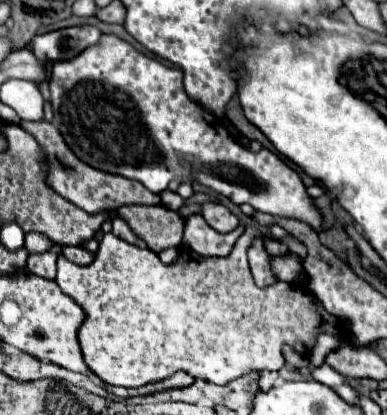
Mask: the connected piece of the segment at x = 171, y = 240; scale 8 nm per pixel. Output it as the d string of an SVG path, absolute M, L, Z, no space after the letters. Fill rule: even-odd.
M152 206L150 212L150 250L160 252L164 248L182 246L184 218L166 206Z

